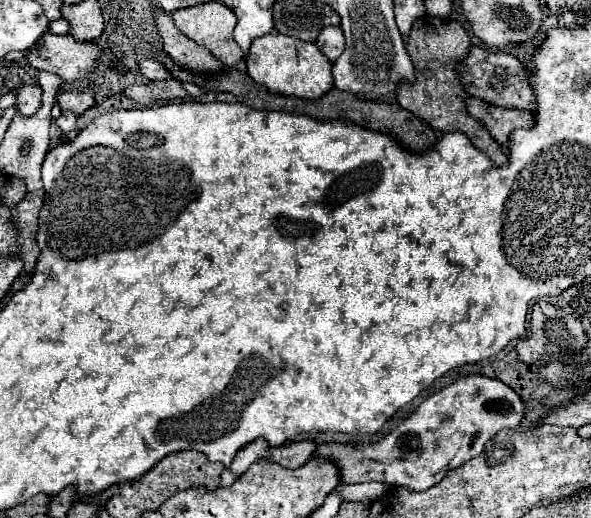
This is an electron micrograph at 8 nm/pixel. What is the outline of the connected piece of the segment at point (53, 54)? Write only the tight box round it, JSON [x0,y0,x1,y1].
[26,32,98,82]

